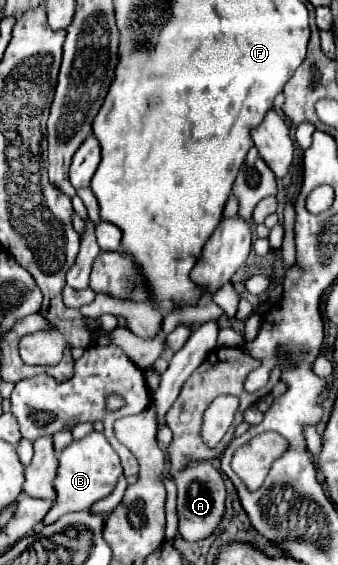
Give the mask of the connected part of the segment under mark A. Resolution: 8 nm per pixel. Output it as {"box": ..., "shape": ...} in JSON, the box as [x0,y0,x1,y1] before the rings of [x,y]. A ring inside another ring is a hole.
{"box":[166,346,288,542],"shape":[[[220,346],[214,348],[204,362],[194,370],[194,374],[190,374],[190,378],[184,382],[176,402],[172,404],[172,408],[166,414],[166,424],[168,428],[174,432],[174,440],[170,444],[170,474],[178,486],[178,516],[180,516],[180,536],[188,542],[198,542],[204,540],[208,536],[214,534],[214,530],[218,528],[218,524],[224,518],[224,502],[226,502],[226,488],[224,488],[224,480],[220,476],[220,472],[208,464],[204,466],[204,460],[212,460],[216,456],[220,456],[224,452],[224,448],[228,446],[228,442],[234,438],[234,428],[242,422],[242,412],[250,406],[254,406],[260,398],[268,396],[272,392],[272,388],[278,384],[280,380],[280,372],[282,368],[288,364],[286,358],[282,358],[282,364],[274,370],[270,370],[270,380],[268,384],[254,392],[248,394],[244,390],[244,378],[248,376],[250,370],[260,366],[260,360],[252,358],[250,354],[246,354],[242,348],[228,348],[228,346]],[[222,394],[232,394],[240,398],[240,408],[236,414],[236,422],[232,424],[232,428],[228,430],[228,436],[222,438],[222,442],[216,448],[208,448],[200,436],[200,428],[202,428],[202,414],[204,410],[212,404],[212,400],[216,396]]]}

